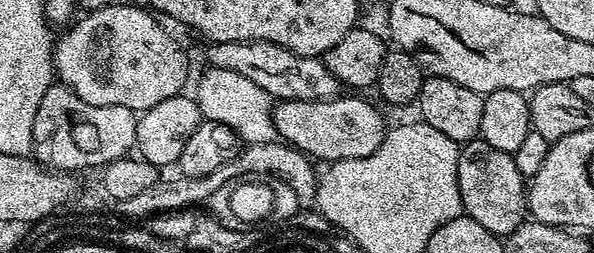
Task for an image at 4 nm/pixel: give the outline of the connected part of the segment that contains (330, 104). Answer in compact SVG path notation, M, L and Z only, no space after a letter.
M338 95L332 100L311 102L278 100L273 107L273 122L278 136L285 144L294 145L306 157L318 162L363 159L379 151L387 132L387 124L381 118L380 111L361 97L364 96Z

